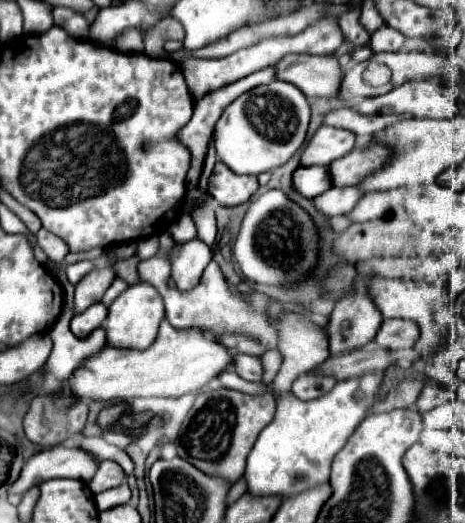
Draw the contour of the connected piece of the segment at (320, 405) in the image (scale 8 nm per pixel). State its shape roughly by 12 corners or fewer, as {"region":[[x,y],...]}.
{"region":[[384,371],[338,381],[312,401],[270,393],[244,473],[248,493],[292,497],[328,481],[334,455],[376,403]]}

